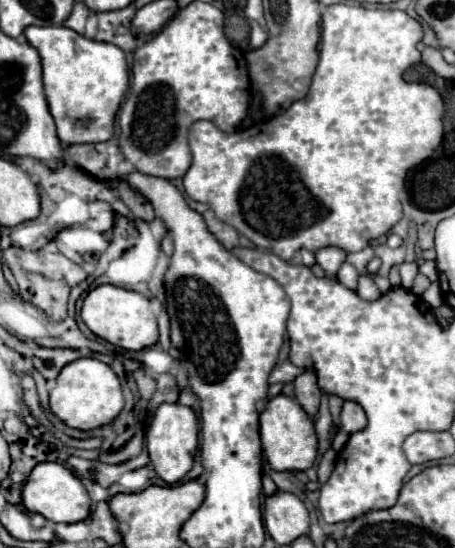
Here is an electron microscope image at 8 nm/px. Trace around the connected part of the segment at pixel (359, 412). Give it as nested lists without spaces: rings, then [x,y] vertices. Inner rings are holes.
[[[346,401],[342,407],[342,427],[346,433],[356,433],[366,427],[366,413],[358,403]]]

